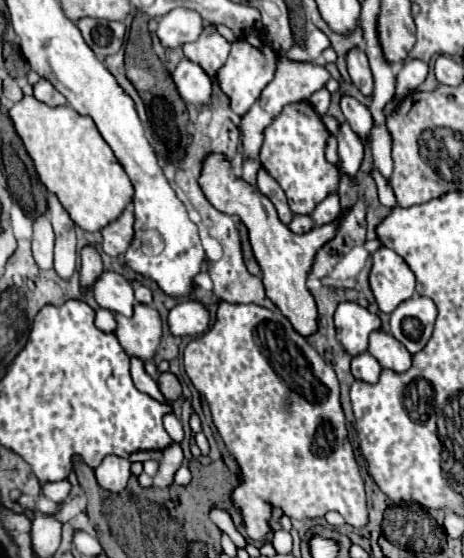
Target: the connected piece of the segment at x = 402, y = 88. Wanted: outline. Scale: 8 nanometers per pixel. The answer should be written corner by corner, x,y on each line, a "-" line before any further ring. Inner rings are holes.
405,61
401,71
397,73
397,95
409,95
413,93
423,81
425,81
425,63
423,61

